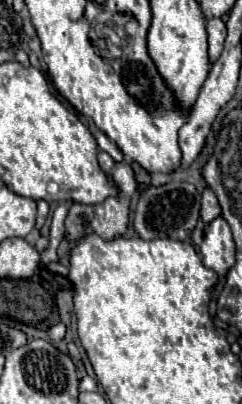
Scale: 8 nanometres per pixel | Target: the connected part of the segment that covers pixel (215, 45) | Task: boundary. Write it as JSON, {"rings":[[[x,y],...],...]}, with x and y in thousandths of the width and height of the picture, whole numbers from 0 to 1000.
{"rings":[[[884,45],[884,50],[851,54],[851,74],[860,74],[868,149],[901,149],[901,139],[917,134],[917,119],[926,119],[926,99],[934,99],[934,59],[909,45]]]}

